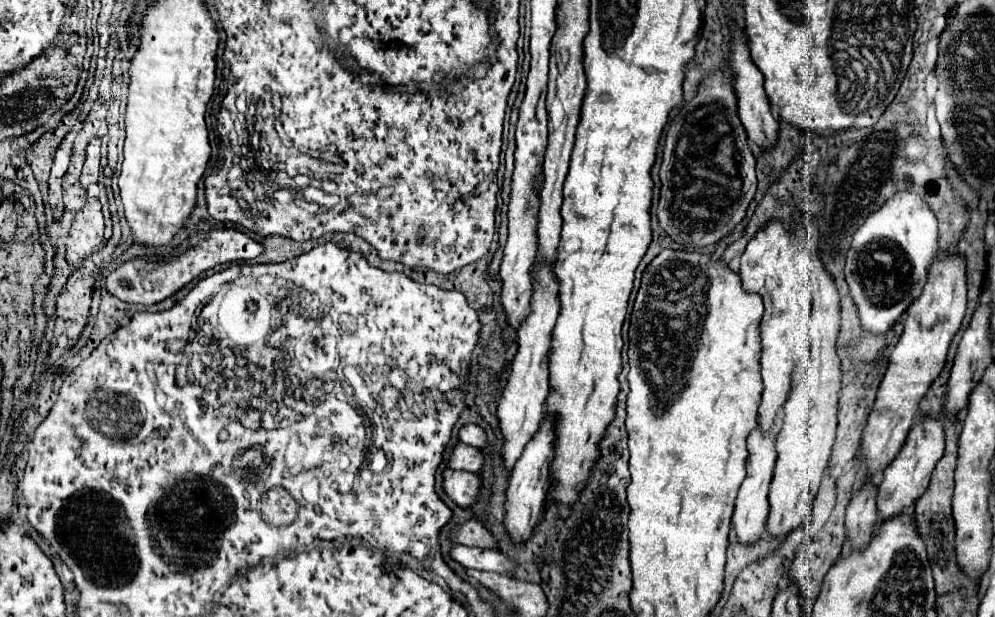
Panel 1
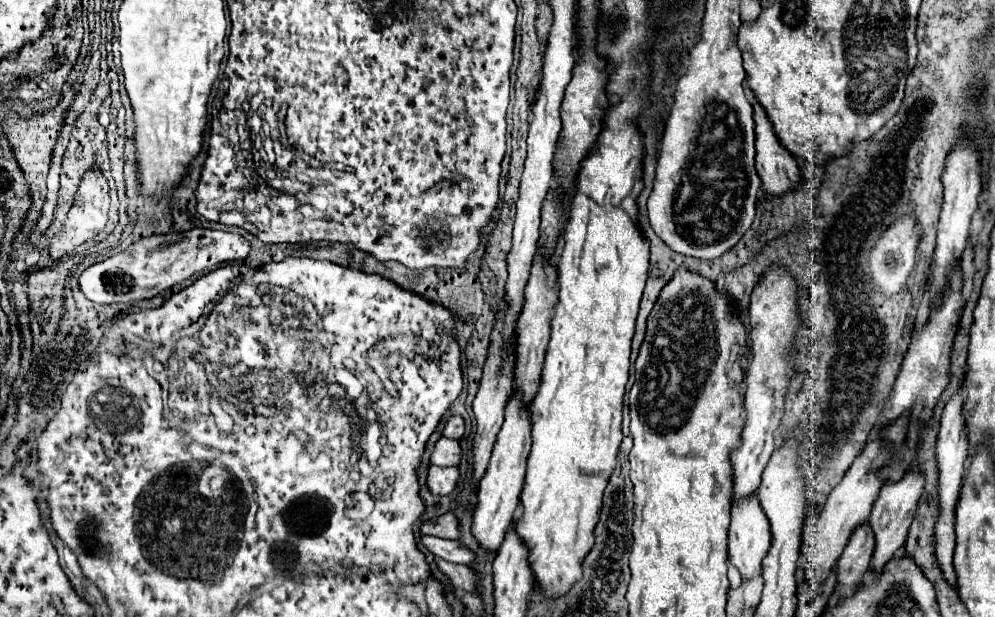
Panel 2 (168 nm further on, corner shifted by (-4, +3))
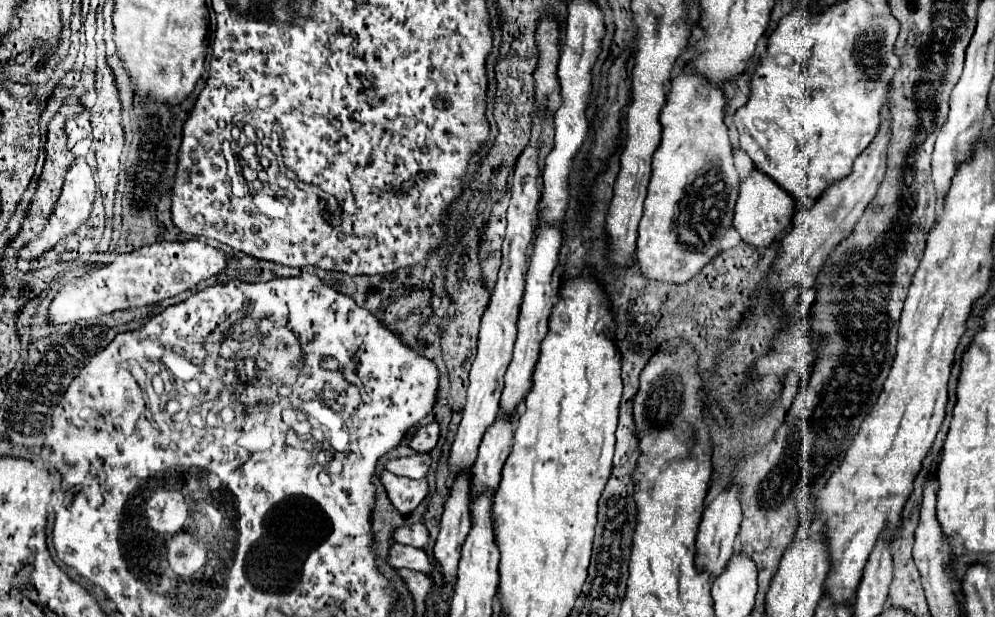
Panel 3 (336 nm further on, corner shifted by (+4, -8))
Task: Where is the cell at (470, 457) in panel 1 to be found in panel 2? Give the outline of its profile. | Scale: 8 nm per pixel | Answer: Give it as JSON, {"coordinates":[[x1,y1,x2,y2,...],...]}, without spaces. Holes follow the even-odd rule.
{"coordinates":[[440,438,436,442,436,448,432,452,432,464,436,466,458,466,462,460,462,448,458,444,458,440,450,440,450,438]]}

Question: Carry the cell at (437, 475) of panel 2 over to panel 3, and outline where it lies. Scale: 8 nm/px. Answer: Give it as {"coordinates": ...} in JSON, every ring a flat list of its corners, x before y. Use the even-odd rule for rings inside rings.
{"coordinates":[[382,471,380,473,380,481,382,481,384,489,386,489,386,495,388,495,390,503,402,515,412,513,424,501,424,497,428,495,426,479,414,481,414,479,408,479,408,477,392,475,390,471]]}

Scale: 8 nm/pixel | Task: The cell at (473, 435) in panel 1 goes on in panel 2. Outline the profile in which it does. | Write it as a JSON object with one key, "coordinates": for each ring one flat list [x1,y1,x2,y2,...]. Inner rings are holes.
{"coordinates":[[452,416,452,418,448,418,448,422,446,422,442,434,444,434,446,438,460,440,460,438,464,438,464,432,466,432,466,426,464,426,462,416]]}

